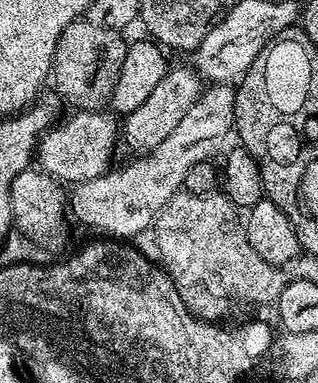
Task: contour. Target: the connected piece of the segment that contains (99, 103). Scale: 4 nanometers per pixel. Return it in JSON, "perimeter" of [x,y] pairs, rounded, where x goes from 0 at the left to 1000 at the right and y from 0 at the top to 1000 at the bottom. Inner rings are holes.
{"perimeter":[[[264,44],[195,76],[170,128],[157,217],[176,225],[179,243],[226,285],[321,290],[349,272],[358,222],[371,222],[371,191],[384,191],[384,159],[403,125],[387,97],[381,84],[289,65]]]}

